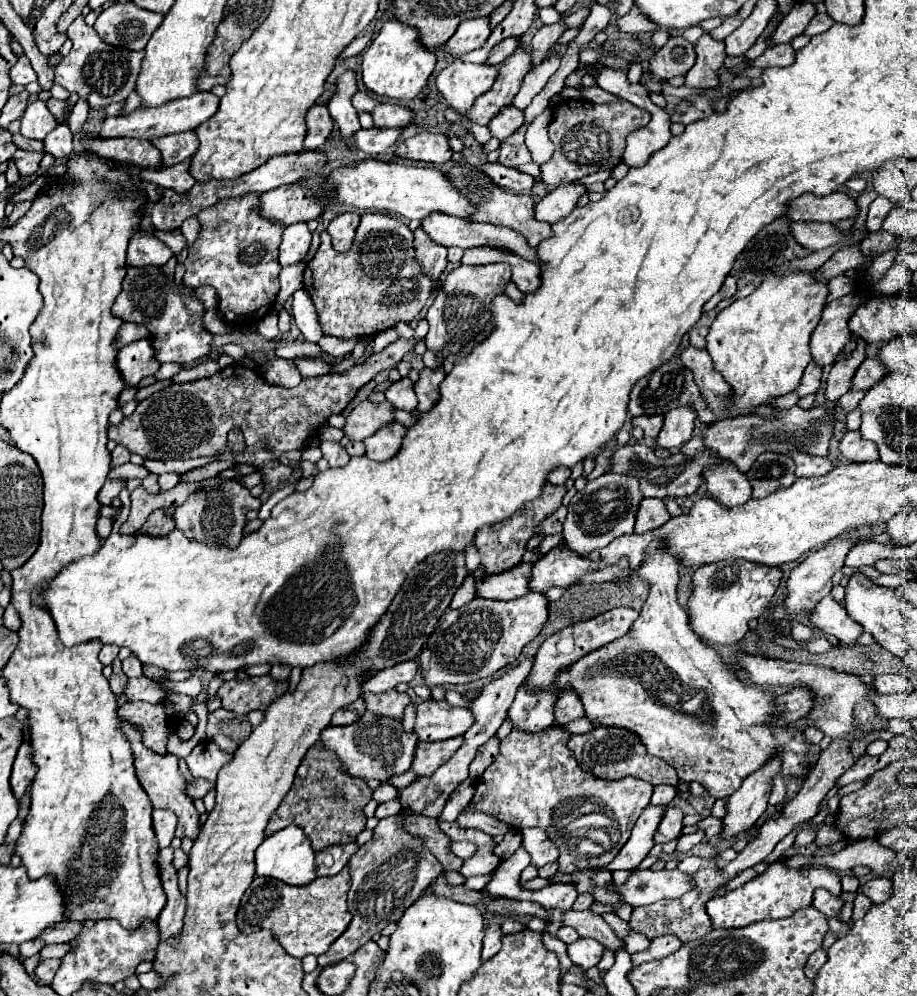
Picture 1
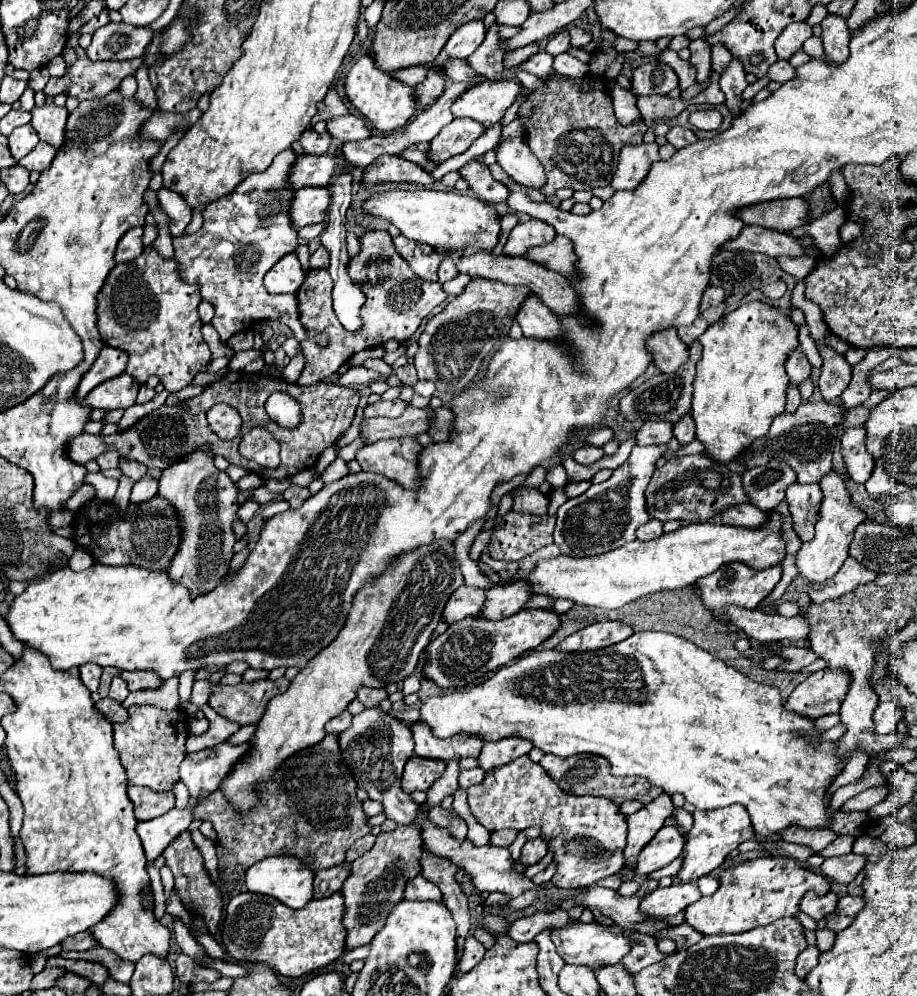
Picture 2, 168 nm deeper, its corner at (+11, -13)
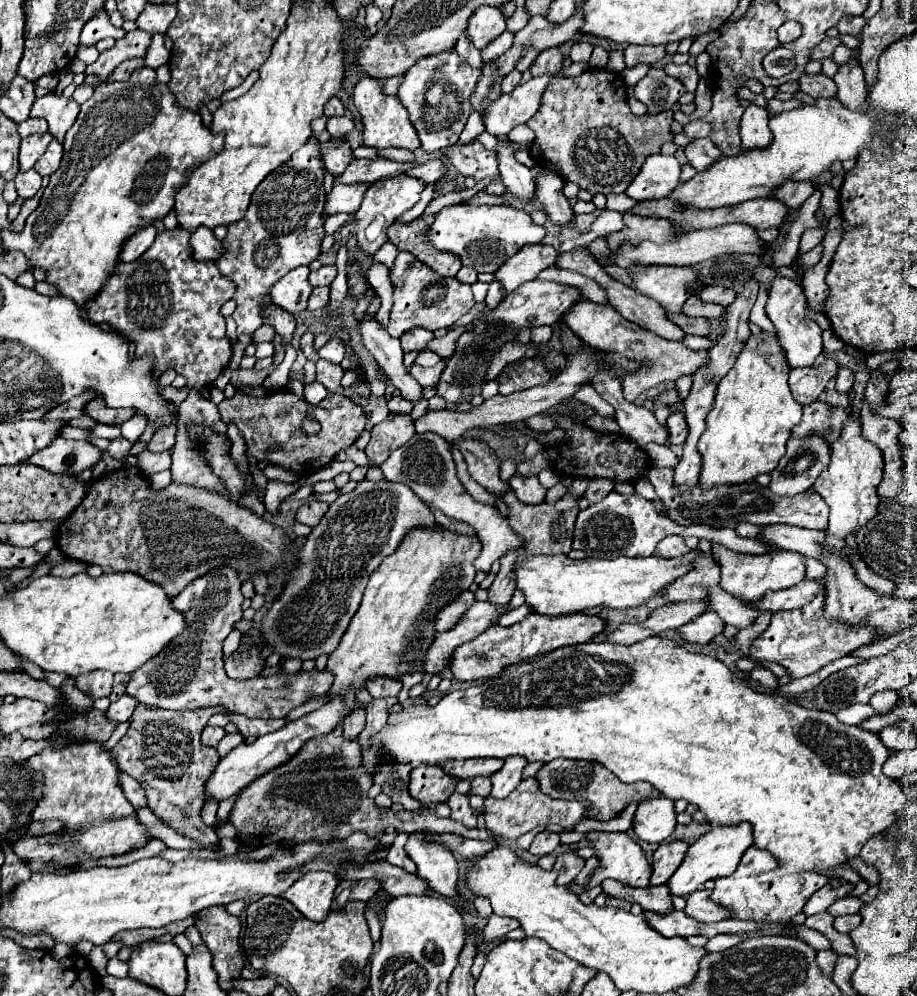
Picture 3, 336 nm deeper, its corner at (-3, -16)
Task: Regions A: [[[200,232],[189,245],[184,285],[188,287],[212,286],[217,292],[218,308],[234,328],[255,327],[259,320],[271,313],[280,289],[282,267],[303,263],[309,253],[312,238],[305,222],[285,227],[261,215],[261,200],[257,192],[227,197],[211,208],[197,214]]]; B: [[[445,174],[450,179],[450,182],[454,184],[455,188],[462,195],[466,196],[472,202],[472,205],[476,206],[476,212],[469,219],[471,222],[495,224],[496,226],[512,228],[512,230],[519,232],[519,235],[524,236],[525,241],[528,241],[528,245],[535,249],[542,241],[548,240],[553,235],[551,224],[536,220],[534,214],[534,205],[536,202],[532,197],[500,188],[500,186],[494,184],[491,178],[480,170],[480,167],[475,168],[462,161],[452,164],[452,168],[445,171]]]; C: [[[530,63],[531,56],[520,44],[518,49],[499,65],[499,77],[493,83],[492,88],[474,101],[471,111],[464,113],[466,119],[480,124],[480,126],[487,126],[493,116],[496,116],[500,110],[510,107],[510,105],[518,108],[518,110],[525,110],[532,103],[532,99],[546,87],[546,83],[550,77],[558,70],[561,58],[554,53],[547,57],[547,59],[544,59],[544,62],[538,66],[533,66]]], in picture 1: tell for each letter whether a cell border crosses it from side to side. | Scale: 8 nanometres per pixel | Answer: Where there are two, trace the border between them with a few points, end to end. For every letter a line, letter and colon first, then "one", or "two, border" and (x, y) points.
A: two, border (285, 227), (278, 246), (276, 259), (283, 266)
B: one
C: two, border (531, 65), (521, 78), (517, 92), (510, 102), (511, 104)

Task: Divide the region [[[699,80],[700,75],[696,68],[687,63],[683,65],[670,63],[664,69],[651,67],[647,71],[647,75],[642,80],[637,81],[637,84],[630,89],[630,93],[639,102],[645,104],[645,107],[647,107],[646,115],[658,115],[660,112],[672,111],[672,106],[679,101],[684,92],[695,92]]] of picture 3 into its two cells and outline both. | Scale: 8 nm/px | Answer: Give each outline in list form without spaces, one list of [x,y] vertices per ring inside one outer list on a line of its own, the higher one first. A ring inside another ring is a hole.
[[[687,63],[683,65],[667,64],[664,67],[664,71],[676,80],[680,80],[680,83],[686,88],[686,92],[695,92],[700,82],[700,75],[697,69]]]
[[[654,67],[630,89],[635,99],[647,107],[646,115],[672,111],[672,106],[679,101],[684,92],[686,88],[680,80],[666,74],[663,68]]]

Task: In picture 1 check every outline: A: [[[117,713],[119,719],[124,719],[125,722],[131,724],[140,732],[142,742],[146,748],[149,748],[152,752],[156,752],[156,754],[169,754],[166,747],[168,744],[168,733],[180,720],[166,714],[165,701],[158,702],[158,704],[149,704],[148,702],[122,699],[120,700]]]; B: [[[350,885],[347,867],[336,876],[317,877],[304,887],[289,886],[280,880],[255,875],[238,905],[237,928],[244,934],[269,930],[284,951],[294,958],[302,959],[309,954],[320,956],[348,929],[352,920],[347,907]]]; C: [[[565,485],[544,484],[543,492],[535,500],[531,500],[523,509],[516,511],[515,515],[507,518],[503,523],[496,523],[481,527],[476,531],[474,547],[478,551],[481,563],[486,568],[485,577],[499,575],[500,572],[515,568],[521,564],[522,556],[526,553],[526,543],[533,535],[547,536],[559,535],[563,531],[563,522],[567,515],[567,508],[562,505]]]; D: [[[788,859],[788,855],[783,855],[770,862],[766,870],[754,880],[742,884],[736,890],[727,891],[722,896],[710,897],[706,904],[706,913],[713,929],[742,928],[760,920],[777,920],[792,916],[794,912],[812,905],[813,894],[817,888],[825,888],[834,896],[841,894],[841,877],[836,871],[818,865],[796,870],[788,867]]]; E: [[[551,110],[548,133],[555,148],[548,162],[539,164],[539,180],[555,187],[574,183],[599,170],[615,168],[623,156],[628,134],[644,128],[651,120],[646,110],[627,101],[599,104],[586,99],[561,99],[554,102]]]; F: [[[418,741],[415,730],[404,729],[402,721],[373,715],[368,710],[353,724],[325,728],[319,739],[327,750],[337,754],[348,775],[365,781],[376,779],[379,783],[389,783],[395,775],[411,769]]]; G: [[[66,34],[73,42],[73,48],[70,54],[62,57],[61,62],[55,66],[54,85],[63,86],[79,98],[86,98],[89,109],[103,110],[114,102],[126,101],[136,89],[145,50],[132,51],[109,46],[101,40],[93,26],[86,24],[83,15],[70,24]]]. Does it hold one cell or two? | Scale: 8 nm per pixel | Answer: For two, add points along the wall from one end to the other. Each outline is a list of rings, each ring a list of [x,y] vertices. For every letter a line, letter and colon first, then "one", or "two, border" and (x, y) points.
A: one
B: one
C: two, border (562, 506), (560, 505), (548, 515), (538, 525), (535, 533)
D: one
E: one
F: one
G: one

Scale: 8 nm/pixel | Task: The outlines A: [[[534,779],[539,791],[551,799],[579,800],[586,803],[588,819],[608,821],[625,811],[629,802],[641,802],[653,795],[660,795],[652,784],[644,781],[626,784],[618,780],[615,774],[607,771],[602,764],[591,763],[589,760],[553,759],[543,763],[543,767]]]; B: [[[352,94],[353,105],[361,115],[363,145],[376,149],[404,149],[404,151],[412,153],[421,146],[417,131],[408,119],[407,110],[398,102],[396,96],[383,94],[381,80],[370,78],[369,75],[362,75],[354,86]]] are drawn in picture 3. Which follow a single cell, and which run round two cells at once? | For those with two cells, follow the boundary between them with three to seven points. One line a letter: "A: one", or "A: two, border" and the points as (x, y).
A: one
B: one

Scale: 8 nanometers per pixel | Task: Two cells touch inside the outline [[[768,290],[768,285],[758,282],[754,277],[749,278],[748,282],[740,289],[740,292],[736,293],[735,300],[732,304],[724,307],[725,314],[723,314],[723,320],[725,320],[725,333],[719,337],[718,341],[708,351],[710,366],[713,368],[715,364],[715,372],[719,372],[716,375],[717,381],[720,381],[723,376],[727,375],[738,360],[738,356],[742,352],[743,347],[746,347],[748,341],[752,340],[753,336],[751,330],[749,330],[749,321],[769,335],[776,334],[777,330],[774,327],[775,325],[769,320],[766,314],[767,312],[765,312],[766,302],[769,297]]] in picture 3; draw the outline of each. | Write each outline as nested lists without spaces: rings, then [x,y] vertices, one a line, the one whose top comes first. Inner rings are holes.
[[[754,277],[749,278],[739,293],[736,293],[732,304],[725,306],[725,333],[708,351],[710,366],[715,364],[716,380],[720,381],[738,360],[743,347],[753,336],[749,330],[749,313],[757,300],[759,283]]]
[[[759,283],[757,300],[755,300],[756,302],[753,305],[753,308],[751,308],[751,312],[749,313],[749,321],[760,327],[762,331],[765,331],[769,335],[775,335],[777,332],[774,327],[775,325],[773,322],[771,322],[771,320],[769,320],[769,317],[766,314],[767,312],[765,312],[766,302],[769,297],[768,290],[768,285]]]

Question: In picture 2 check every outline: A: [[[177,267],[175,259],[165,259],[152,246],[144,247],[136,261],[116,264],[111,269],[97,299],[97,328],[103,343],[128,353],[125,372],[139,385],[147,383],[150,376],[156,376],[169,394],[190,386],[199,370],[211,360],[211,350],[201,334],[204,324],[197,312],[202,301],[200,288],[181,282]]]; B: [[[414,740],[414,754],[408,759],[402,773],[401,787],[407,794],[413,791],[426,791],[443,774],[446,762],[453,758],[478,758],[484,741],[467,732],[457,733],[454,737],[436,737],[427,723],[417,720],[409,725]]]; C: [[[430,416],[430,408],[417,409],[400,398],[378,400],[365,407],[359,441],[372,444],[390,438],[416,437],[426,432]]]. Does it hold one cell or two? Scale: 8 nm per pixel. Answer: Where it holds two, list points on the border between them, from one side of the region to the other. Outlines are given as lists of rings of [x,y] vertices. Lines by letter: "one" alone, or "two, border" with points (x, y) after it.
A: one
B: two, border (413, 754), (427, 758), (440, 758), (445, 762)
C: two, border (408, 404), (402, 413), (396, 417), (364, 416)

